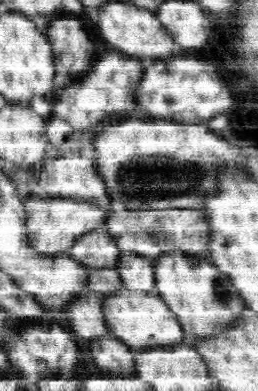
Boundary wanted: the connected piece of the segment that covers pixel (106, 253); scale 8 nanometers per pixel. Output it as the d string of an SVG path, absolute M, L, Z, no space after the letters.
M98 227L94 231L83 235L76 247L66 251L67 255L86 264L88 268L102 269L102 267L114 268L116 259L120 259L121 249L116 247L116 242L107 227Z

